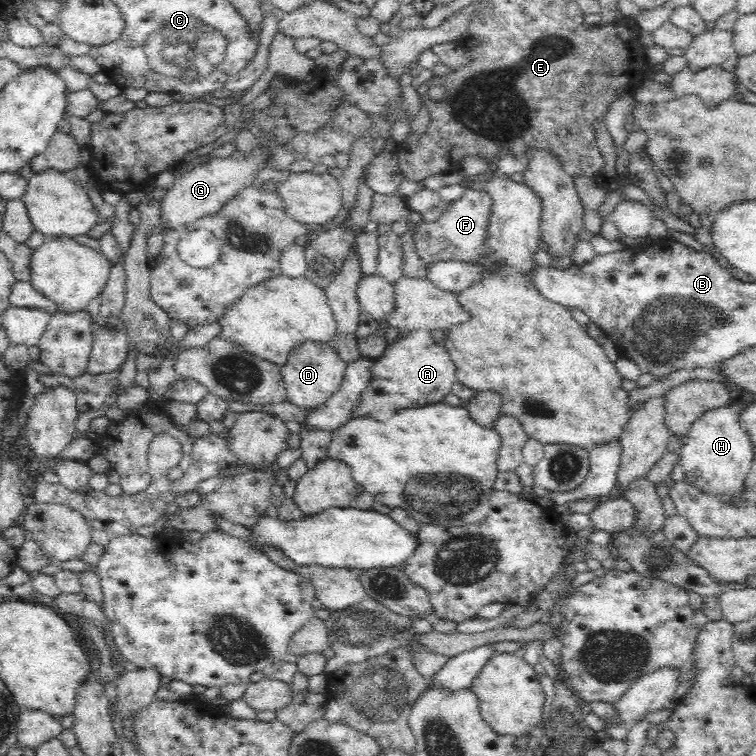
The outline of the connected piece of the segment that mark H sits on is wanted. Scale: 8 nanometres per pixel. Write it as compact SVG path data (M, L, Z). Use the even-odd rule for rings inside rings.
M732 400L730 404L723 406L717 410L710 410L706 412L689 431L689 434L684 440L684 446L681 448L680 468L685 474L685 481L698 490L706 494L713 494L714 496L723 496L723 498L730 498L730 496L738 496L744 490L744 480L751 472L754 460L754 442L748 437L748 433L742 429L740 425L740 414L742 414L742 406L737 406L736 400Z

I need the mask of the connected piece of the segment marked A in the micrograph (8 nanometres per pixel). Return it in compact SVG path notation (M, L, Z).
M430 330L404 332L374 360L368 390L362 392L360 404L352 410L352 419L366 417L378 422L388 421L400 410L443 403L456 380L456 365L444 342L434 341Z

